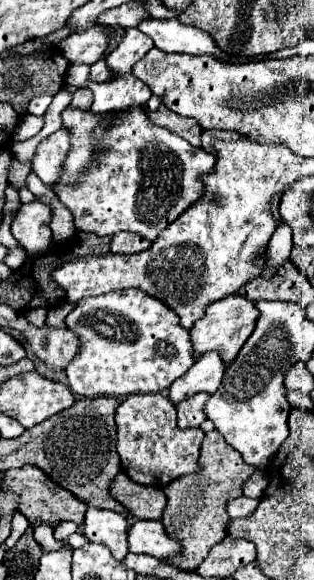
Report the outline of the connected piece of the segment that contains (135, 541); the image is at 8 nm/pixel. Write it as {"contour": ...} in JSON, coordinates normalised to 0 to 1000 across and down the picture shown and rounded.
{"contour":[[[510,898],[420,902],[408,912],[408,947],[497,964],[573,957],[573,936],[561,936],[561,929],[535,929]]]}

